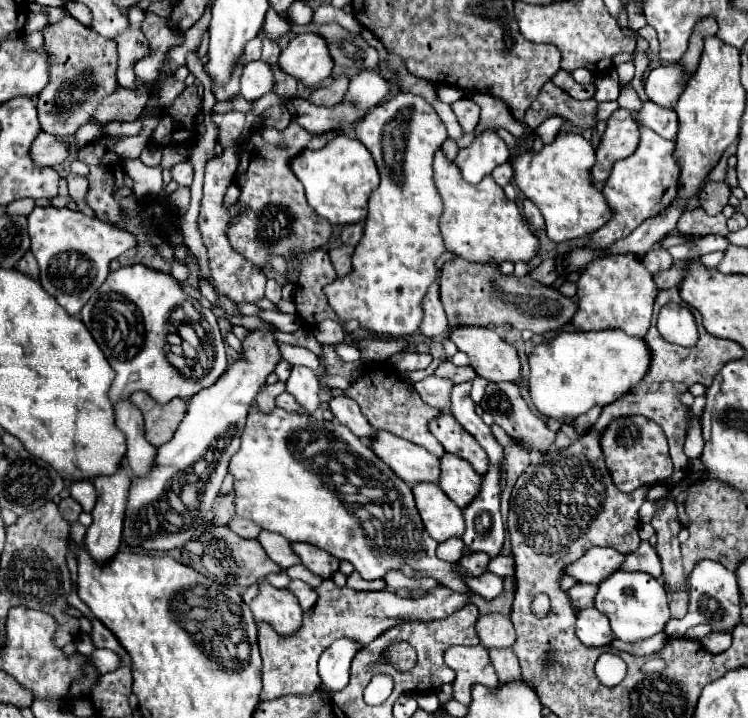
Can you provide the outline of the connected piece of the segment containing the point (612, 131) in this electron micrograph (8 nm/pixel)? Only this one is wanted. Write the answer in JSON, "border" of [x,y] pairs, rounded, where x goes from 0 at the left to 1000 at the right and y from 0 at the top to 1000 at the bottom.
{"border":[[[825,152],[809,177],[806,194],[798,205],[798,224],[793,230],[793,255],[798,260],[803,260],[811,247],[814,238],[820,233],[822,224],[841,219],[854,202],[854,177],[852,171],[844,166],[844,157],[838,152]]]}

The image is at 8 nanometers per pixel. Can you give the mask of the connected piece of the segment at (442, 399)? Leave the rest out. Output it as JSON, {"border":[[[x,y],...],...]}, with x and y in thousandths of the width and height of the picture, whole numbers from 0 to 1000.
{"border":[[[576,522],[576,525],[566,528],[566,531],[560,531],[555,536],[555,545],[563,550],[563,556],[571,564],[598,575],[603,570],[603,542],[606,542],[606,536],[608,533],[600,531],[600,528],[590,528],[590,525]]]}

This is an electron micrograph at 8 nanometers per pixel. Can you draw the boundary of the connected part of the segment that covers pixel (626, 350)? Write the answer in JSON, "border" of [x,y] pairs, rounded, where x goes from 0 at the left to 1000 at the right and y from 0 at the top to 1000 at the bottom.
{"border":[[[830,458],[753,461],[734,478],[713,483],[707,494],[707,550],[729,581],[745,586],[769,584],[793,567],[809,567],[846,545],[870,508],[870,486],[862,472],[841,469]]]}

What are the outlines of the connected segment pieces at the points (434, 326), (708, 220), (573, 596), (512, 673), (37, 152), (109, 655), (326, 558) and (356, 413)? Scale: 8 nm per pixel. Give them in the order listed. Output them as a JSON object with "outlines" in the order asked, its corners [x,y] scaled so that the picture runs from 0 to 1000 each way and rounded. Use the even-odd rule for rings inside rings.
{"outlines":[[[[579,394],[566,416],[566,430],[568,430],[568,442],[563,450],[563,464],[568,469],[582,469],[590,467],[592,461],[598,461],[598,439],[592,433],[592,425],[587,419],[587,397]]],[[[934,286],[910,299],[910,305],[905,308],[905,319],[908,319],[908,325],[913,325],[918,330],[934,330],[934,327],[951,327],[951,325],[969,330],[972,327],[972,305],[967,302],[967,297],[951,302]]],[[[771,812],[771,815],[766,815],[766,818],[758,823],[758,831],[761,831],[766,848],[769,848],[769,851],[777,851],[777,848],[782,848],[782,845],[793,845],[795,823],[798,823],[798,815]]],[[[654,904],[654,915],[667,948],[683,948],[686,943],[697,940],[691,912],[683,904]]],[[[55,182],[41,199],[41,221],[49,233],[74,233],[84,227],[90,216],[92,216],[92,202],[84,194],[71,191],[60,182]]],[[[127,904],[119,918],[130,926],[132,937],[146,937],[146,935],[162,929],[162,915],[146,904]]],[[[389,756],[389,762],[392,762],[394,773],[402,779],[402,784],[413,795],[429,801],[432,806],[443,804],[453,792],[453,779],[445,776],[445,773],[440,773],[434,765],[418,762],[413,756]]],[[[464,550],[443,553],[440,556],[440,570],[456,592],[467,595],[475,606],[480,606],[488,617],[493,617],[493,609],[499,609],[501,597],[493,592],[493,586],[488,586],[480,564],[472,556],[467,556]]]]}

